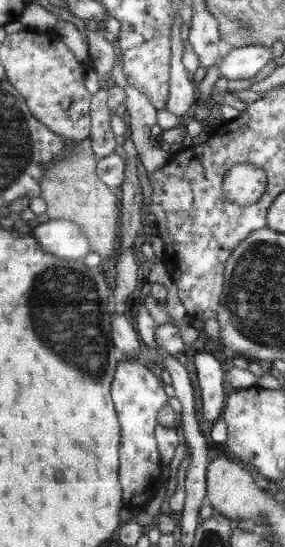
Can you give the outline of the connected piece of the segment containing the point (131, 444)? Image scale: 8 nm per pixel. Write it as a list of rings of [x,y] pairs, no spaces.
[[[134,358],[120,360],[120,370],[116,370],[116,386],[112,386],[112,399],[116,398],[115,409],[120,410],[122,424],[122,444],[119,446],[119,481],[123,486],[124,506],[143,508],[156,498],[162,482],[160,454],[155,438],[158,426],[158,410],[168,404],[168,396],[162,384],[146,366],[138,364]]]

